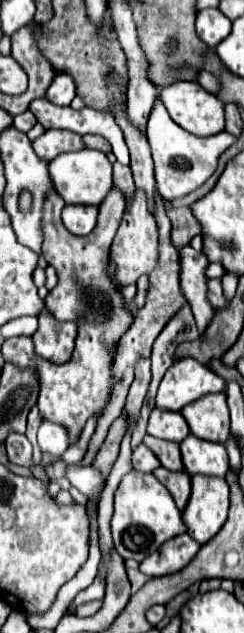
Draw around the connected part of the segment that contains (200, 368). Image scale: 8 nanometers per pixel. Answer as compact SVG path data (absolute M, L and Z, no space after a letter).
M192 357L176 361L164 375L158 395L156 407L164 411L180 411L184 405L200 399L208 393L222 393L226 381L210 371L206 365L192 361Z

